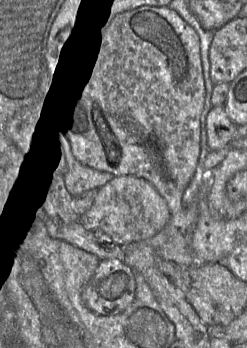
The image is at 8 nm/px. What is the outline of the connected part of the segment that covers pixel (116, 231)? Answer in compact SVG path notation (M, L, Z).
M122 175L114 176L98 189L92 206L81 215L80 222L87 230L126 246L132 242L148 241L165 227L170 218L166 200L152 183L142 177Z

